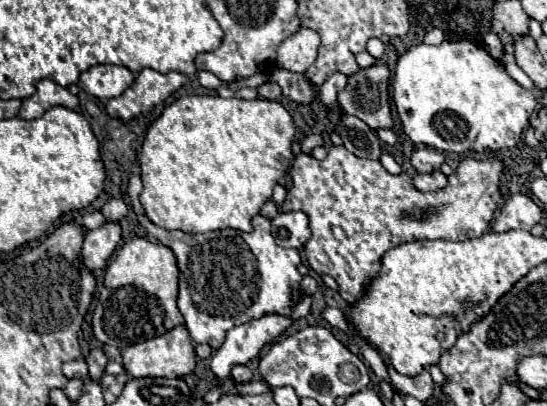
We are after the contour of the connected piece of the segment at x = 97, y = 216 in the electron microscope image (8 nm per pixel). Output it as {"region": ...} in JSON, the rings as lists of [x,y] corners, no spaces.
{"region":[[[96,209],[96,211],[92,211],[92,213],[84,213],[84,217],[82,217],[82,227],[88,229],[88,231],[100,227],[102,223],[104,223],[104,215],[102,215],[100,209]]]}

